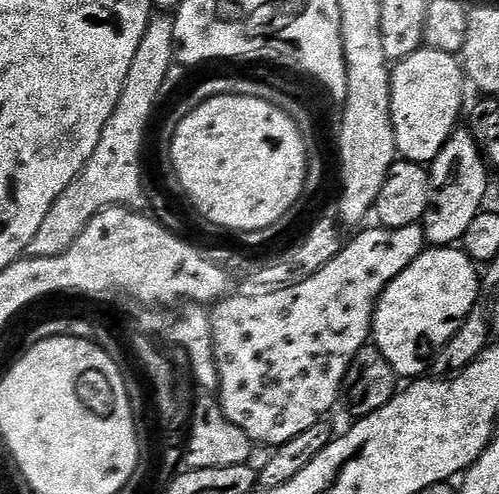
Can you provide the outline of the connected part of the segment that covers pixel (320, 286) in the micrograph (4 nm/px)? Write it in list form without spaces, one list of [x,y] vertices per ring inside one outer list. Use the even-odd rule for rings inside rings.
[[[421,224],[399,226],[398,228],[369,227],[362,227],[356,233],[358,236],[350,244],[348,241],[342,247],[341,252],[335,254],[335,258],[331,258],[331,262],[327,262],[327,266],[323,266],[323,270],[311,274],[309,278],[298,284],[287,284],[283,288],[257,290],[254,296],[233,296],[234,294],[229,294],[212,305],[213,328],[211,327],[211,335],[213,338],[213,357],[219,370],[219,384],[217,385],[216,395],[223,406],[223,414],[227,414],[227,418],[231,418],[231,422],[235,422],[235,426],[239,426],[239,430],[243,430],[243,434],[247,434],[247,438],[251,438],[254,445],[266,445],[270,449],[275,449],[283,442],[291,442],[291,438],[303,434],[303,430],[308,430],[310,426],[315,426],[320,420],[326,419],[330,415],[328,412],[333,407],[338,407],[341,398],[341,383],[347,374],[347,366],[351,366],[355,354],[359,354],[361,347],[370,343],[373,334],[373,311],[377,309],[377,300],[381,296],[381,291],[395,277],[403,274],[403,270],[407,270],[407,266],[411,266],[411,262],[415,262],[418,254],[425,251],[427,247],[425,229]]]

